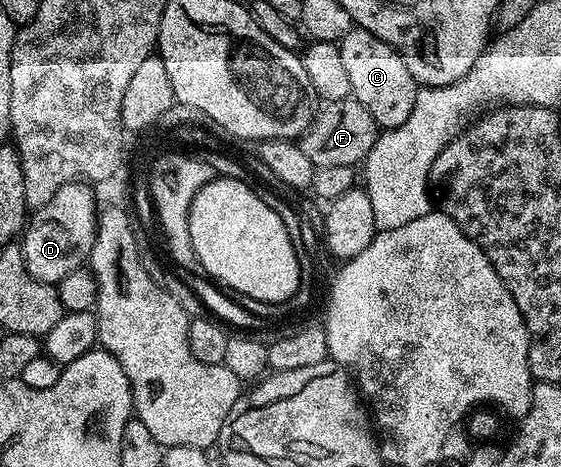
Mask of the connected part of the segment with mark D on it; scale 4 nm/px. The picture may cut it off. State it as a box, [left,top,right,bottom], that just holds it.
[21,181,97,285]

